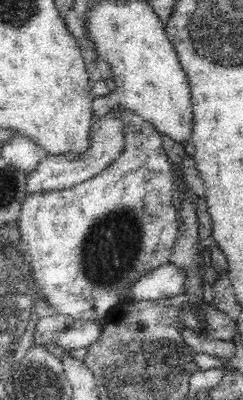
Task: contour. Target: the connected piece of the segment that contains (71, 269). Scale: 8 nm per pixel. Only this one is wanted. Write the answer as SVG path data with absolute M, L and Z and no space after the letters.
M118 107L111 108L110 112L121 116L121 119L125 122L126 148L122 156L109 164L105 170L101 170L99 175L76 184L73 188L65 188L65 190L61 191L39 192L39 194L26 196L17 220L17 228L20 229L22 242L30 255L29 263L32 265L33 277L39 287L39 291L41 291L41 295L43 295L42 302L48 308L57 311L57 314L69 315L73 319L104 320L105 316L117 306L117 302L121 302L121 298L129 292L129 288L137 282L140 276L170 262L169 257L172 255L172 248L178 237L178 207L172 202L175 170L172 168L165 149L163 149L161 134L155 130L151 123L143 120L133 111Z

